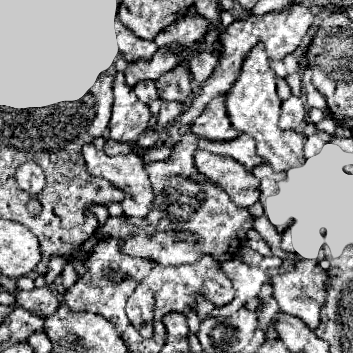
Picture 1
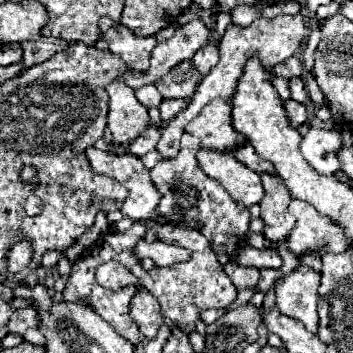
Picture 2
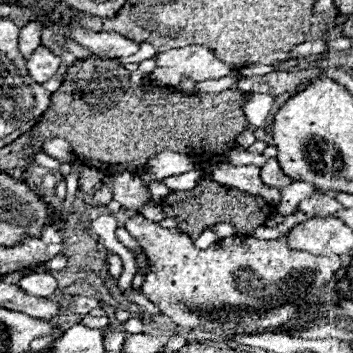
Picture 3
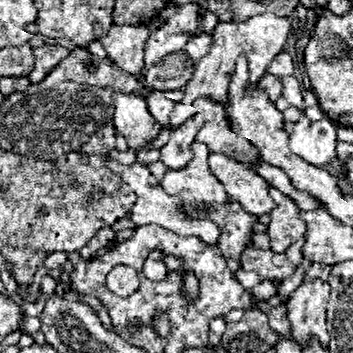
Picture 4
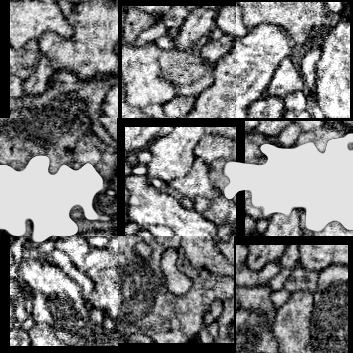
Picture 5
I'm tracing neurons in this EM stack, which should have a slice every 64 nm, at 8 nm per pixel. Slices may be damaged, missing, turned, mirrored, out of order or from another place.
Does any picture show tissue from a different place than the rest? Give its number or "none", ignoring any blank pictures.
3

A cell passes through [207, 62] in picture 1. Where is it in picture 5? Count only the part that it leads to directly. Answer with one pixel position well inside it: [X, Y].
[212, 52]

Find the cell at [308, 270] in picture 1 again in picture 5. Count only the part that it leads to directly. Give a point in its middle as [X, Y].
[292, 325]

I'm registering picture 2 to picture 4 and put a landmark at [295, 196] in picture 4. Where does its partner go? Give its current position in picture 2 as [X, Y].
[285, 190]

